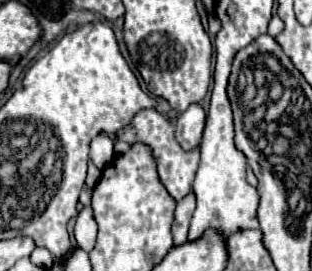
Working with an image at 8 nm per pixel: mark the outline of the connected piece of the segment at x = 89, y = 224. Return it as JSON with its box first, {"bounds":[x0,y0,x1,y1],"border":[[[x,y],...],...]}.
{"bounds":[75,207,97,253],"border":[[[83,207],[83,211],[77,215],[77,223],[75,223],[77,247],[89,253],[95,247],[95,237],[97,237],[97,223],[93,219],[93,211],[91,211],[91,207]]]}

